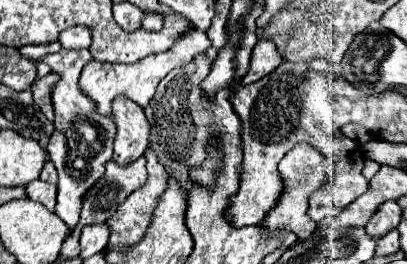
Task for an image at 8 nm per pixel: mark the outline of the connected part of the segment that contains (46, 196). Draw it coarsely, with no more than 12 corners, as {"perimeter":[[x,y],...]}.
{"perimeter":[[34,180],[26,186],[30,200],[50,212],[56,204],[56,186]]}

